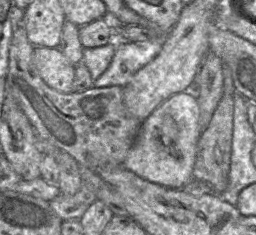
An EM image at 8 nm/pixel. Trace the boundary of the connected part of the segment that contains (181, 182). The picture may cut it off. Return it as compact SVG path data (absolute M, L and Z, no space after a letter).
M186 92L172 95L142 121L138 136L122 165L139 177L159 185L182 188L194 179L196 148L202 134L197 98Z

